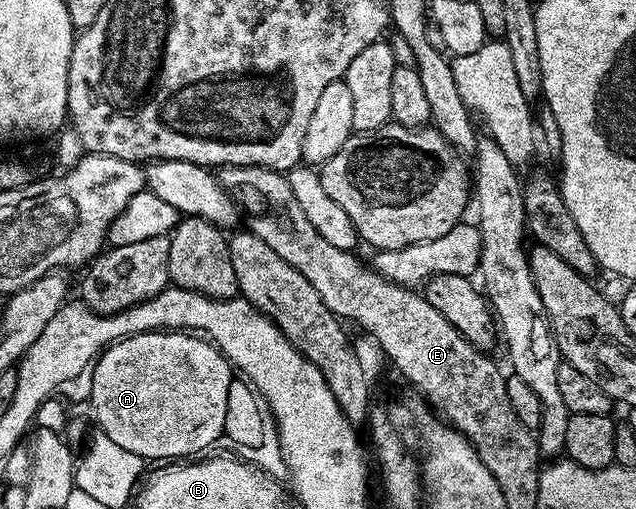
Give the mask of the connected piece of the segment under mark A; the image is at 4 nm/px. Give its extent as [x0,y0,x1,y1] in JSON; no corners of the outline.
[96,330,234,462]

